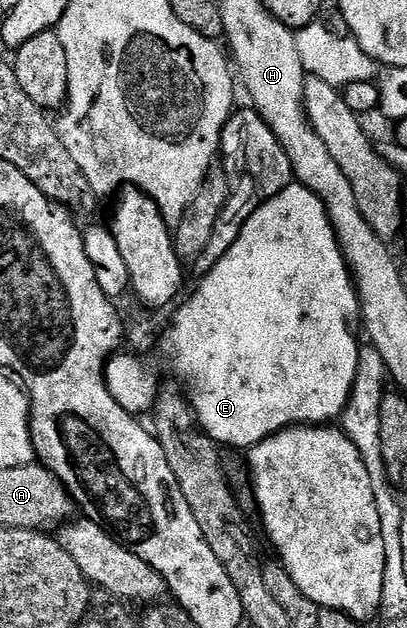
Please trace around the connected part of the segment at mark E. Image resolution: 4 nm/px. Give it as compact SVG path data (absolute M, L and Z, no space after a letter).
M290 185L273 199L261 203L259 209L246 221L246 225L242 225L242 233L238 233L238 241L230 245L226 257L222 257L222 261L218 261L218 265L214 265L214 269L199 282L200 288L192 297L175 308L176 316L164 335L164 351L168 354L173 369L184 378L184 383L188 386L186 395L200 426L217 445L251 449L255 443L269 439L285 428L297 425L328 425L343 416L344 406L352 395L362 346L361 340L356 340L356 330L359 332L362 327L360 299L356 296L356 284L352 282L352 272L340 251L340 242L336 239L332 222L328 219L328 211L314 192L299 185Z

